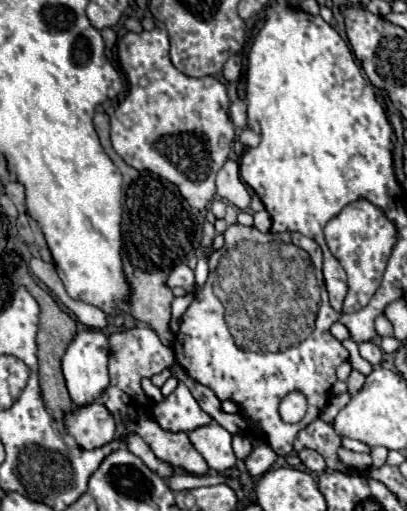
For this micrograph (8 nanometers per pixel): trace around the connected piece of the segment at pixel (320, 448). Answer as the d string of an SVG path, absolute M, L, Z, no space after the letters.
M319 418L315 422L311 422L307 428L303 428L303 432L299 432L299 436L295 438L295 450L299 450L299 446L305 446L305 448L319 452L325 458L327 468L331 468L331 470L339 470L343 474L357 474L355 470L347 468L339 460L337 450L341 446L341 438L333 430L333 426L319 420Z

